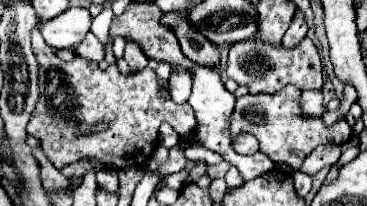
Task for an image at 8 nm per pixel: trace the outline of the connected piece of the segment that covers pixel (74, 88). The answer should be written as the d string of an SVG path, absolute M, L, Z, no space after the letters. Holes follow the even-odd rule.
M35 27L31 31L31 37L33 37L33 53L39 61L41 97L37 101L37 107L33 111L27 131L29 131L29 135L41 139L43 153L57 169L61 169L69 163L81 161L81 159L97 159L103 163L103 167L117 169L117 171L121 167L123 169L139 167L155 151L157 141L159 141L159 127L163 121L167 121L175 129L175 133L181 137L187 137L197 129L195 111L187 103L183 103L183 105L173 103L171 93L169 93L169 83L165 83L163 91L161 91L155 71L143 69L137 75L121 75L117 65L109 65L105 71L101 71L97 67L97 63L93 63L85 57L77 57L75 61L63 61L55 55L55 49L45 43L39 27ZM101 123L105 123L107 129L95 131L95 127Z

